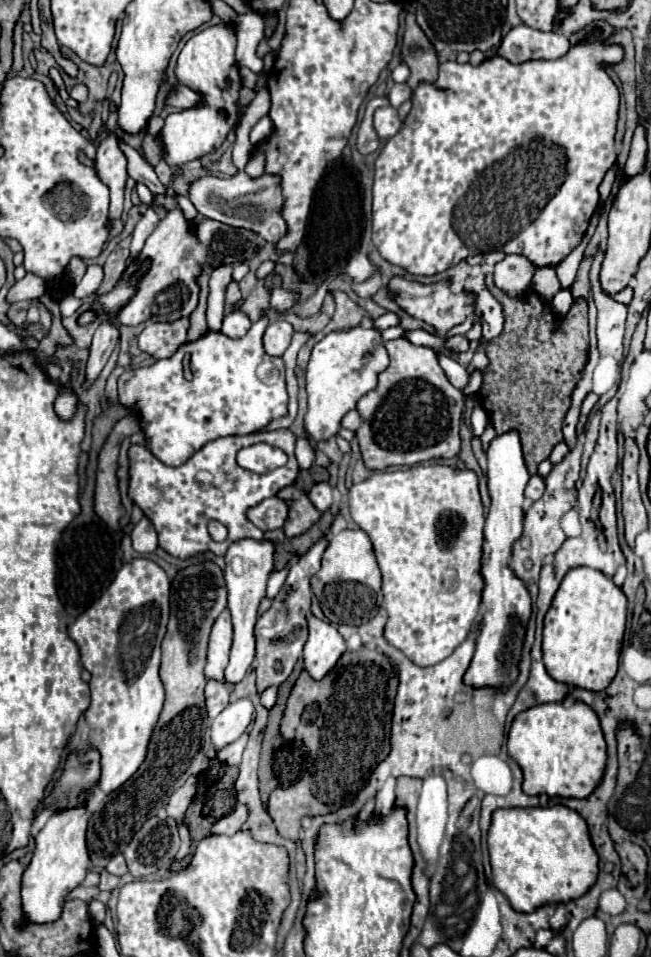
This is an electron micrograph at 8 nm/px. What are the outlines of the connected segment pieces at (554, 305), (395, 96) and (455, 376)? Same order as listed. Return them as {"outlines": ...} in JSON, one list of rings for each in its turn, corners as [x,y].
{"outlines":[[[[571,287],[559,289],[559,293],[557,293],[557,295],[553,297],[553,301],[551,301],[551,311],[553,311],[555,315],[563,317],[563,315],[569,311],[571,303],[573,303],[573,293],[571,293]]],[[[401,83],[401,85],[393,85],[391,91],[389,91],[389,103],[393,107],[399,107],[403,101],[407,101],[411,95],[411,89],[407,87],[407,83]]],[[[439,353],[439,359],[441,359],[441,369],[445,371],[451,385],[457,387],[457,389],[463,389],[469,383],[469,375],[467,375],[465,367],[461,363],[457,363],[455,359],[451,359],[449,355],[445,355],[445,353]]]]}

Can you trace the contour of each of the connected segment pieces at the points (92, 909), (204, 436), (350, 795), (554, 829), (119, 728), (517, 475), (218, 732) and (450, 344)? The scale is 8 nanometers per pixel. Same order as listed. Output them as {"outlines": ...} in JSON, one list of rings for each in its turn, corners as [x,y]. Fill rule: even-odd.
{"outlines":[[[[92,900],[88,906],[91,919],[95,923],[102,923],[106,917],[107,907],[98,900]]],[[[269,317],[255,321],[241,339],[229,339],[219,331],[207,331],[197,341],[181,345],[169,359],[159,359],[149,367],[129,369],[119,377],[119,403],[141,415],[139,425],[147,447],[161,463],[179,467],[191,459],[193,453],[219,437],[255,433],[273,419],[287,415],[289,397],[283,361],[279,357],[271,359],[279,369],[277,383],[265,385],[257,377],[259,363],[269,361],[261,343],[267,323]],[[185,353],[191,353],[193,381],[183,377],[181,357]]],[[[361,649],[347,651],[339,659],[335,669],[329,673],[329,677],[325,677],[321,681],[315,681],[315,679],[311,679],[311,675],[307,671],[301,671],[301,675],[295,681],[295,687],[287,699],[287,709],[285,709],[283,721],[281,721],[283,739],[287,739],[287,741],[301,739],[303,745],[307,747],[307,771],[301,775],[301,779],[297,783],[289,785],[287,789],[277,787],[267,801],[267,815],[273,819],[277,833],[291,841],[299,839],[303,817],[327,815],[327,813],[339,811],[345,805],[351,805],[353,799],[357,797],[357,793],[369,783],[373,769],[391,753],[391,717],[393,717],[395,693],[399,687],[397,669],[395,669],[393,661],[381,651],[363,651],[363,653],[361,653]]],[[[555,807],[499,809],[487,835],[493,885],[507,895],[519,913],[531,913],[549,903],[567,903],[585,895],[597,879],[599,855],[593,847],[587,823],[575,811]]],[[[133,559],[125,563],[107,591],[87,609],[83,611],[73,625],[69,625],[69,637],[77,643],[81,653],[81,665],[91,673],[91,705],[78,721],[75,733],[65,749],[65,756],[70,752],[84,752],[93,747],[101,755],[101,777],[92,792],[87,804],[88,810],[93,815],[101,801],[111,791],[121,787],[143,763],[147,755],[147,743],[151,731],[159,719],[163,709],[165,693],[163,683],[159,679],[159,661],[161,661],[161,641],[165,637],[167,621],[169,621],[169,577],[167,573],[149,559]]],[[[509,431],[491,441],[487,451],[487,485],[491,495],[491,507],[485,521],[485,541],[481,557],[481,575],[485,581],[481,603],[485,607],[481,617],[481,629],[475,643],[475,655],[463,675],[463,683],[469,687],[507,691],[519,677],[519,663],[525,643],[525,631],[531,617],[531,595],[525,583],[509,569],[509,557],[513,543],[523,531],[523,489],[529,481],[529,471],[523,461],[521,443],[517,431]]],[[[237,699],[229,703],[211,725],[211,741],[215,751],[219,753],[225,745],[237,741],[249,727],[253,719],[253,703],[249,699]]],[[[453,335],[445,341],[445,347],[453,353],[461,353],[461,351],[467,351],[469,349],[469,341],[465,335]]]]}

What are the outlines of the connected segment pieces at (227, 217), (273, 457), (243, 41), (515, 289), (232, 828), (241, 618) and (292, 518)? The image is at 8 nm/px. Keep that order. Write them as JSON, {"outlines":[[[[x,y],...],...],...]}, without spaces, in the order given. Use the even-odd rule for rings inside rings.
{"outlines":[[[[239,171],[235,177],[221,179],[215,175],[205,175],[195,179],[189,185],[189,201],[195,205],[199,215],[231,225],[241,227],[247,231],[257,233],[261,239],[275,243],[285,235],[285,223],[281,217],[281,205],[283,197],[279,195],[279,177],[263,173],[259,179],[249,179],[243,171]]],[[[255,443],[238,451],[236,461],[253,473],[269,473],[277,467],[283,467],[283,463],[287,463],[287,455],[273,445]]],[[[253,11],[239,15],[233,23],[237,35],[237,65],[249,67],[255,73],[261,73],[263,61],[255,55],[257,43],[263,39],[263,17],[255,15]]],[[[505,255],[503,261],[495,265],[495,285],[507,295],[523,295],[523,291],[529,291],[531,277],[537,271],[537,267],[523,255]]],[[[237,805],[235,811],[231,811],[231,815],[225,815],[223,819],[219,819],[219,823],[215,823],[213,833],[215,835],[233,835],[233,833],[241,831],[247,817],[249,817],[247,805]]],[[[241,539],[235,541],[227,555],[225,555],[225,583],[227,583],[227,601],[229,601],[229,611],[233,619],[233,647],[231,647],[231,661],[225,669],[225,681],[231,685],[237,685],[247,669],[251,667],[255,659],[255,621],[259,613],[259,603],[265,597],[267,589],[267,579],[269,573],[273,571],[273,543],[271,541],[255,541],[255,539]]],[[[299,495],[289,505],[289,517],[285,521],[285,535],[297,537],[303,535],[307,529],[311,529],[321,519],[321,511],[315,509],[315,505],[309,501],[307,495]]]]}

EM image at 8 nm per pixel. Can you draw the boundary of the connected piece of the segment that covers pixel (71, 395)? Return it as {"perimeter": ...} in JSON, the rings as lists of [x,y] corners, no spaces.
{"perimeter":[[[69,385],[61,387],[53,407],[55,407],[55,413],[57,413],[57,417],[61,421],[71,421],[75,417],[75,413],[77,413],[77,407],[79,407],[79,397],[73,391],[73,387],[69,387]]]}

